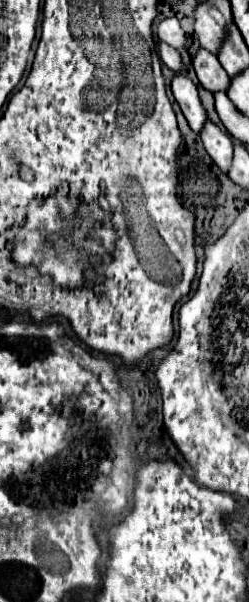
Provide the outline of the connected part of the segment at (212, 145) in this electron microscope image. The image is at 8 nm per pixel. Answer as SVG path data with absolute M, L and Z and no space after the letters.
M205 121L203 129L201 129L201 141L207 149L207 153L213 157L213 161L217 163L217 167L227 173L227 165L231 163L231 153L233 153L233 141L231 137L221 131L213 121Z

